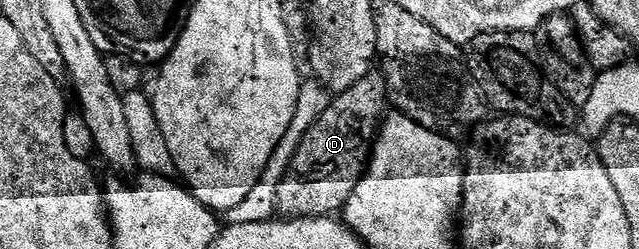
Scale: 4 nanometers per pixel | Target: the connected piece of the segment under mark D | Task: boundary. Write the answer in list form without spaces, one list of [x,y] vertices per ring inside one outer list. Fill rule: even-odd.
[[[380,73],[364,75],[330,102],[315,125],[307,129],[293,158],[291,173],[277,190],[277,209],[284,218],[323,219],[336,216],[344,208],[369,165],[379,128],[387,115],[385,103],[387,107],[385,76]]]

